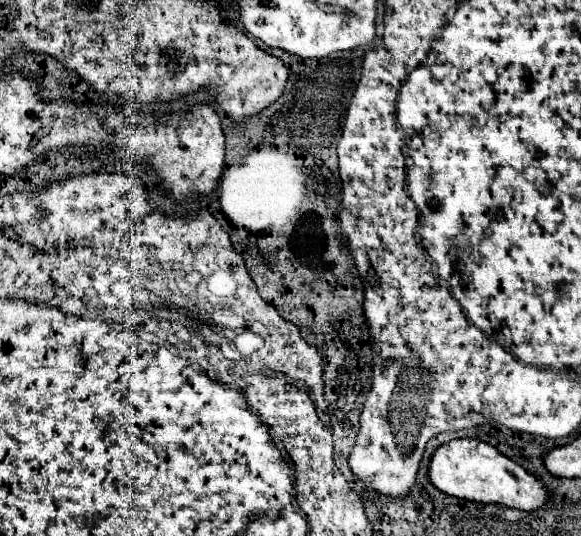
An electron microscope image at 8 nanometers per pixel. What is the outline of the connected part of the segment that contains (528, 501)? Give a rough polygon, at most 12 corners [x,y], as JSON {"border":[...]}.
{"border":[[482,440],[432,454],[448,496],[536,512],[546,488]]}

